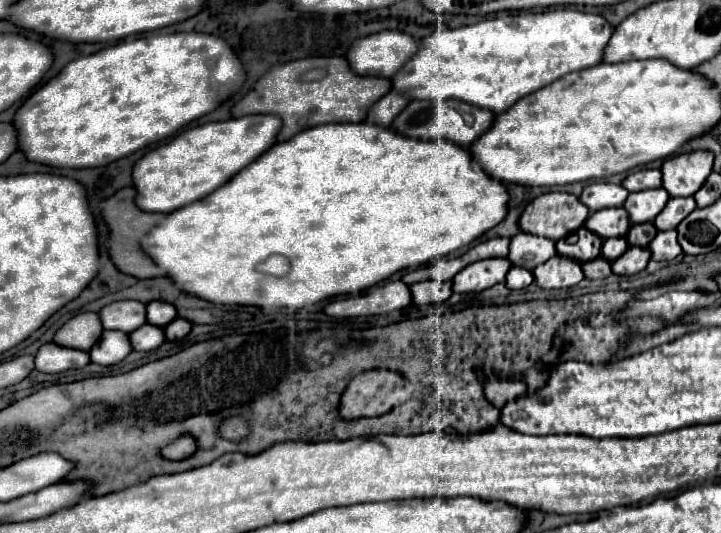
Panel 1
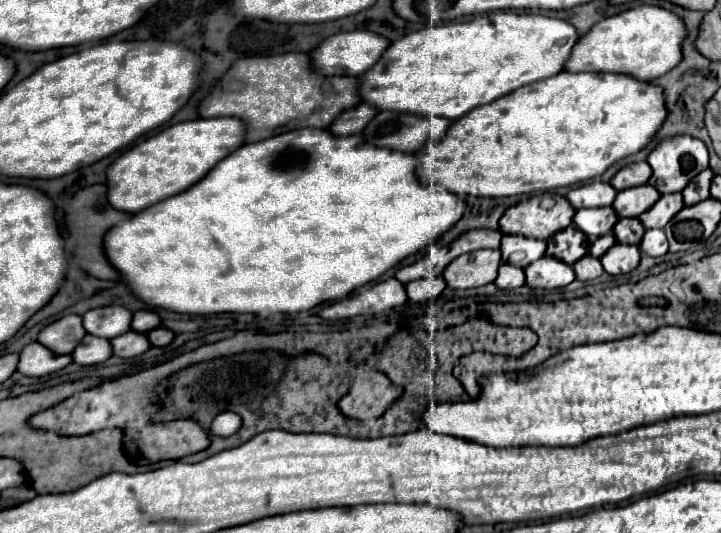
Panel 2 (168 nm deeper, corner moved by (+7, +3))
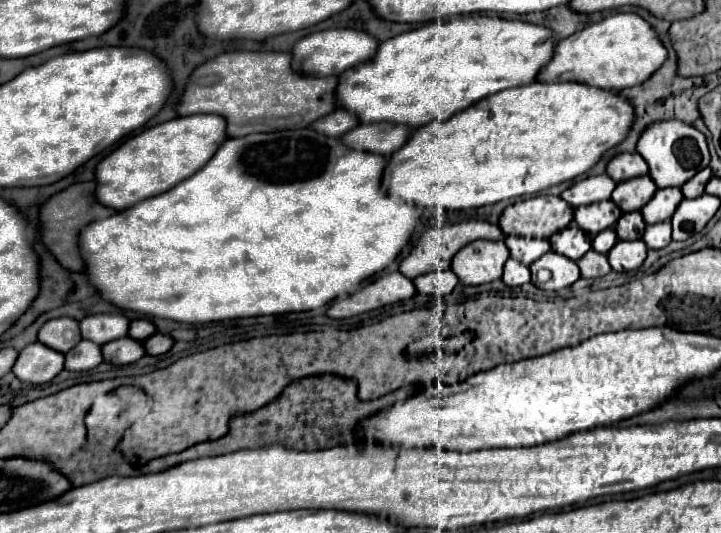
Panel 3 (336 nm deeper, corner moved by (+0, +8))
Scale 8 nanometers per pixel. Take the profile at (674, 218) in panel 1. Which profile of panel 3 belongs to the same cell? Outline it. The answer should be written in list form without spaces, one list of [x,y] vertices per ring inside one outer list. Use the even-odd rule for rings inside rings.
[[[662,188],[656,190],[656,194],[652,196],[652,200],[644,206],[642,216],[646,224],[658,224],[664,220],[670,220],[674,210],[678,208],[678,204],[682,202],[682,190],[680,188]]]

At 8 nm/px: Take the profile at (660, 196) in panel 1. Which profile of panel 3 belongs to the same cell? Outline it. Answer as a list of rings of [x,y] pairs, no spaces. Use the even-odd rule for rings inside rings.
[[[648,174],[636,176],[624,182],[618,182],[618,186],[612,192],[612,202],[622,210],[622,212],[634,212],[640,210],[656,192],[656,184]]]

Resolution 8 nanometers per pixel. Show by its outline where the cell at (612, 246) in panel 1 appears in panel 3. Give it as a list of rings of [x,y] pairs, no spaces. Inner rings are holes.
[[[608,228],[608,230],[602,230],[594,240],[592,240],[592,250],[598,252],[598,254],[608,254],[608,250],[612,250],[612,246],[616,244],[616,232],[614,228]]]

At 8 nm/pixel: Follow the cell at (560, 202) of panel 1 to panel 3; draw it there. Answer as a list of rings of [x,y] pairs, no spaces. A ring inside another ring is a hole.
[[[534,196],[508,206],[500,216],[504,236],[550,238],[572,222],[572,206],[560,196]]]

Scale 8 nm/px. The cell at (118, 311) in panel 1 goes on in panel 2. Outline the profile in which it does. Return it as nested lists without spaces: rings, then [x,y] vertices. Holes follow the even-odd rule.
[[[121,305],[99,307],[83,315],[83,327],[91,335],[113,339],[131,329],[131,317],[133,313]]]

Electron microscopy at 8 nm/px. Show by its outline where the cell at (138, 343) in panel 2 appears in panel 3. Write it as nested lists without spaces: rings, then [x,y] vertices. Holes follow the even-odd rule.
[[[120,338],[116,342],[104,344],[102,356],[104,356],[104,362],[126,366],[126,364],[134,364],[136,360],[140,360],[144,356],[144,348],[140,342],[132,342],[132,338]]]

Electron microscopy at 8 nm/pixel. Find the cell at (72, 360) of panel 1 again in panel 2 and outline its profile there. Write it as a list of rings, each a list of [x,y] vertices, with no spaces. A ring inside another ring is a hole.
[[[29,343],[19,357],[21,359],[19,359],[17,371],[29,377],[43,377],[73,363],[71,355],[57,355],[47,347],[43,347],[41,343]]]

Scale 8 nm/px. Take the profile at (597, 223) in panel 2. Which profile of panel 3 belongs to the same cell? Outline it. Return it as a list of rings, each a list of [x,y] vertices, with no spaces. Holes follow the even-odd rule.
[[[604,200],[588,206],[578,206],[574,210],[574,220],[580,230],[584,230],[590,236],[596,236],[600,230],[612,228],[618,222],[620,214],[620,208],[612,200]]]

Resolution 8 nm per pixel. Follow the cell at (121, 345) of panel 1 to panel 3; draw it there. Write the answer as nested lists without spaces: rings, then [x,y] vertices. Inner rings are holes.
[[[78,342],[78,346],[74,346],[70,352],[66,352],[66,360],[64,360],[64,368],[70,372],[86,372],[96,368],[102,362],[100,358],[100,348],[94,342]]]

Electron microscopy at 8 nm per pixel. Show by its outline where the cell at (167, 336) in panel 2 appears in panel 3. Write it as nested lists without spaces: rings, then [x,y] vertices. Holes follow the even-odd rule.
[[[156,332],[156,334],[154,334],[152,338],[148,338],[148,342],[144,342],[142,346],[144,346],[146,354],[150,354],[150,356],[160,356],[160,354],[166,354],[166,352],[172,348],[172,344],[174,344],[174,340],[172,340],[170,336]]]

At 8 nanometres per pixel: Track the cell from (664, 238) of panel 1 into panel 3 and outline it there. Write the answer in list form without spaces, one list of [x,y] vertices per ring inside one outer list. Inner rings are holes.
[[[660,222],[660,224],[652,224],[652,226],[646,226],[646,232],[642,236],[642,240],[646,242],[648,248],[652,250],[660,250],[660,248],[666,248],[672,238],[670,238],[670,222]]]

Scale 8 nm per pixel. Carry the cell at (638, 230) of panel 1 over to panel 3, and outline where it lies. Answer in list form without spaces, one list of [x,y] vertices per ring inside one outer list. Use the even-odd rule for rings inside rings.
[[[640,212],[622,214],[614,226],[618,240],[640,240],[644,234],[644,228],[646,228],[646,224],[644,224],[644,218]]]

